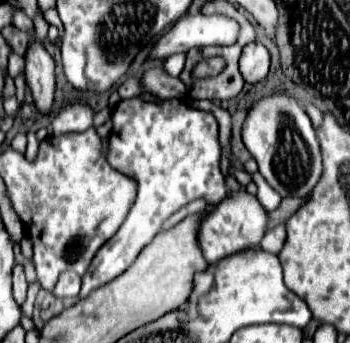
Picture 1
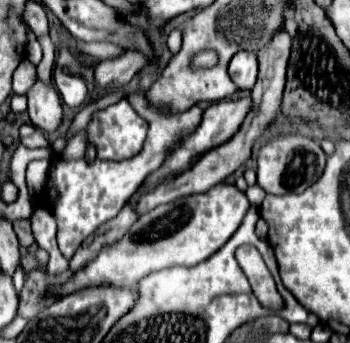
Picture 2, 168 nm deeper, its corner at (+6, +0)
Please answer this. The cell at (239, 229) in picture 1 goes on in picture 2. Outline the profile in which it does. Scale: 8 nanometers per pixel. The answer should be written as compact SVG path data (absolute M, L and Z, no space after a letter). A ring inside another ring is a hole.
M216 184L204 194L192 194L170 204L162 204L142 214L118 244L104 248L94 262L76 272L66 284L64 292L70 294L94 284L126 286L156 270L170 266L196 266L208 260L230 240L230 236L242 224L248 208L250 202L246 194L232 184Z

